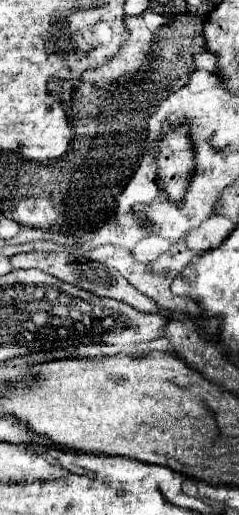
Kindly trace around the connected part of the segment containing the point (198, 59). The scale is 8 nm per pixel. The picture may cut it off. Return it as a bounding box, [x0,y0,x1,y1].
[195,52,217,72]

